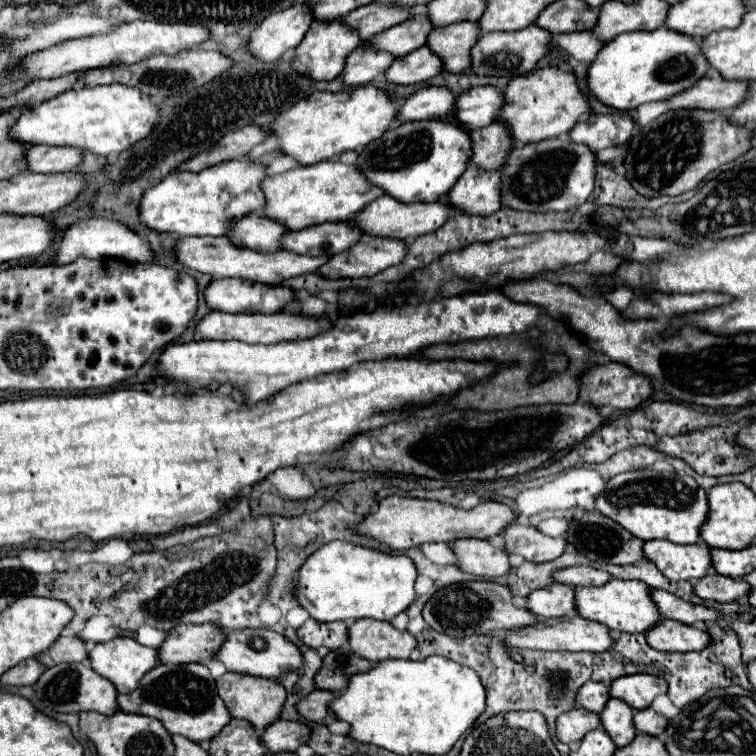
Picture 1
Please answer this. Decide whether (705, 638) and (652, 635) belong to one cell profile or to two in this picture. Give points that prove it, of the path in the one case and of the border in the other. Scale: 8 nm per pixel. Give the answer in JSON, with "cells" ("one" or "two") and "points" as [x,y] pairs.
{"cells":"one","points":[[681,629],[673,636]]}

